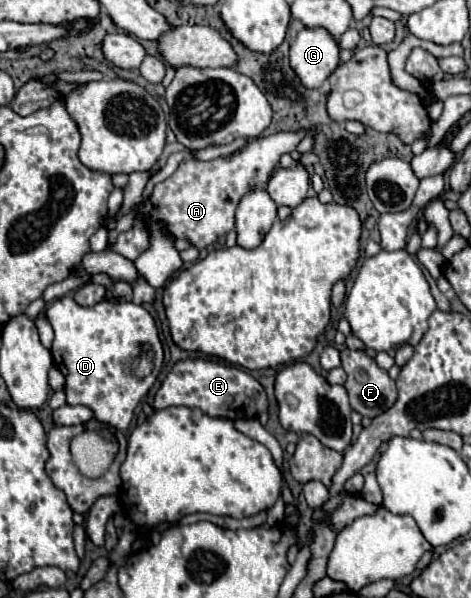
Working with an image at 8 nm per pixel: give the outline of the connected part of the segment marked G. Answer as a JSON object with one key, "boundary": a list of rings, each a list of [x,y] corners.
{"boundary":[[[304,27],[290,45],[290,65],[304,87],[318,89],[338,67],[338,43],[324,29]]]}

